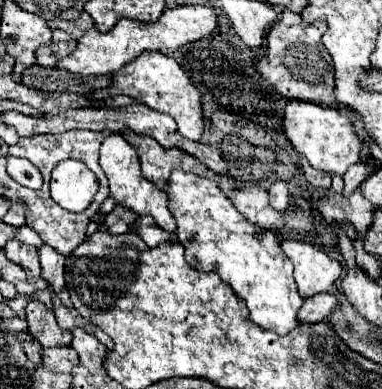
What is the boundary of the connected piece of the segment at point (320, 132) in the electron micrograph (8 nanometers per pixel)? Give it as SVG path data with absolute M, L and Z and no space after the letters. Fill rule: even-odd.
M291 100L285 108L283 130L293 148L299 154L303 154L309 160L309 164L317 170L343 176L351 164L361 160L361 140L357 138L349 118L339 114L335 108Z

